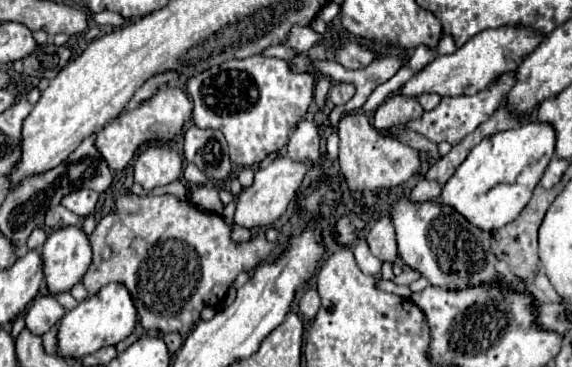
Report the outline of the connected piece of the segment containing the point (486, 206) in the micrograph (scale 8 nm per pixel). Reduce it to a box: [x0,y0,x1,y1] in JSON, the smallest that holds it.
[442,121,554,229]

